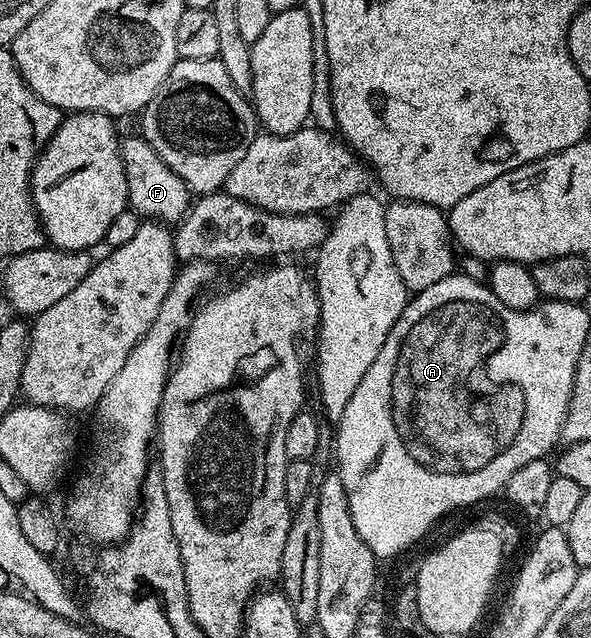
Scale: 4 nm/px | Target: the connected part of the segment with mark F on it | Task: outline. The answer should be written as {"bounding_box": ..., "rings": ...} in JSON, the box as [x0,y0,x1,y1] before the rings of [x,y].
{"bounding_box":[120,133,194,225],"rings":[[[136,133],[129,139],[121,138],[120,156],[122,169],[126,173],[129,208],[138,212],[144,221],[155,221],[165,225],[179,223],[194,202],[193,192],[188,190],[182,177],[178,177],[178,173],[174,173],[174,169],[170,169],[170,165],[166,165],[166,161],[162,161],[158,153],[154,153],[152,146],[144,140],[143,134]]]}

